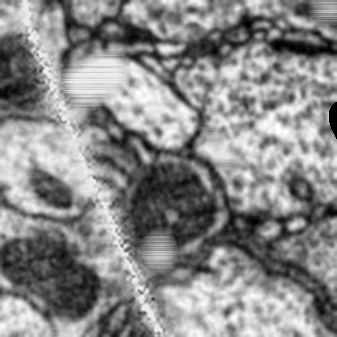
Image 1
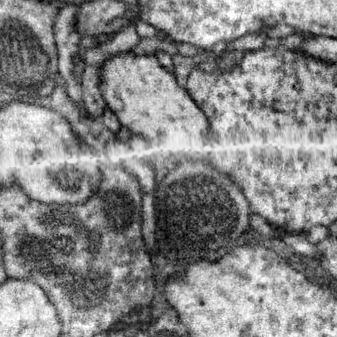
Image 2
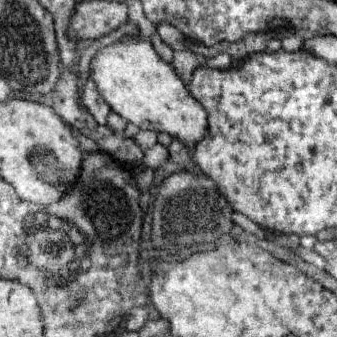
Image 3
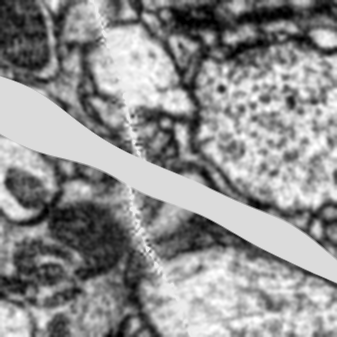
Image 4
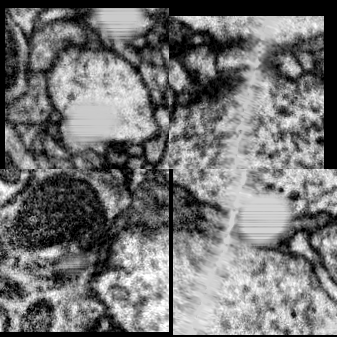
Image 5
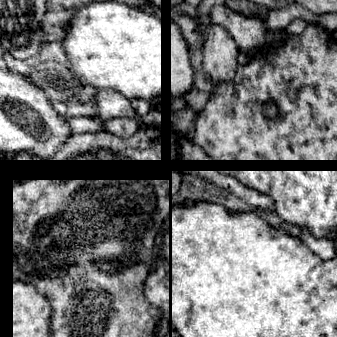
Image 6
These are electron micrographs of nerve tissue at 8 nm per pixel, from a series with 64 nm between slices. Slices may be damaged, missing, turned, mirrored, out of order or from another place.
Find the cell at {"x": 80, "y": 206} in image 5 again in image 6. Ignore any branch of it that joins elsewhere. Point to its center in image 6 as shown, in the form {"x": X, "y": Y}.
{"x": 85, "y": 244}

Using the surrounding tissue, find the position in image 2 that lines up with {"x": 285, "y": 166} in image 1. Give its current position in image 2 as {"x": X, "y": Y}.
{"x": 312, "y": 174}

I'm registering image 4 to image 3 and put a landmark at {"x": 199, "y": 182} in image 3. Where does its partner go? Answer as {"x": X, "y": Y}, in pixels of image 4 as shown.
{"x": 204, "y": 167}

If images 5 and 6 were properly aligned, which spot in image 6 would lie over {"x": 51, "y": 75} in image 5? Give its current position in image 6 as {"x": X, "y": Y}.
{"x": 81, "y": 39}

